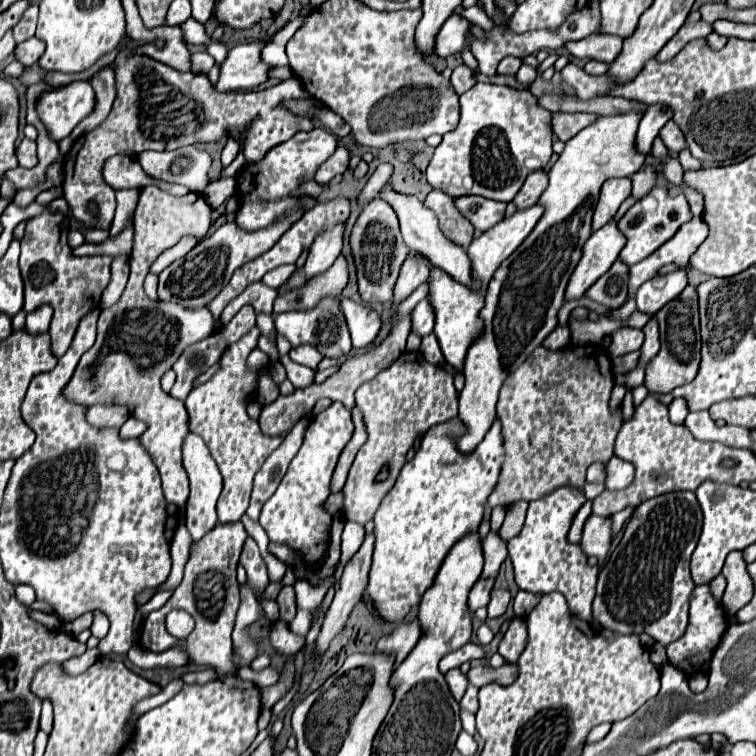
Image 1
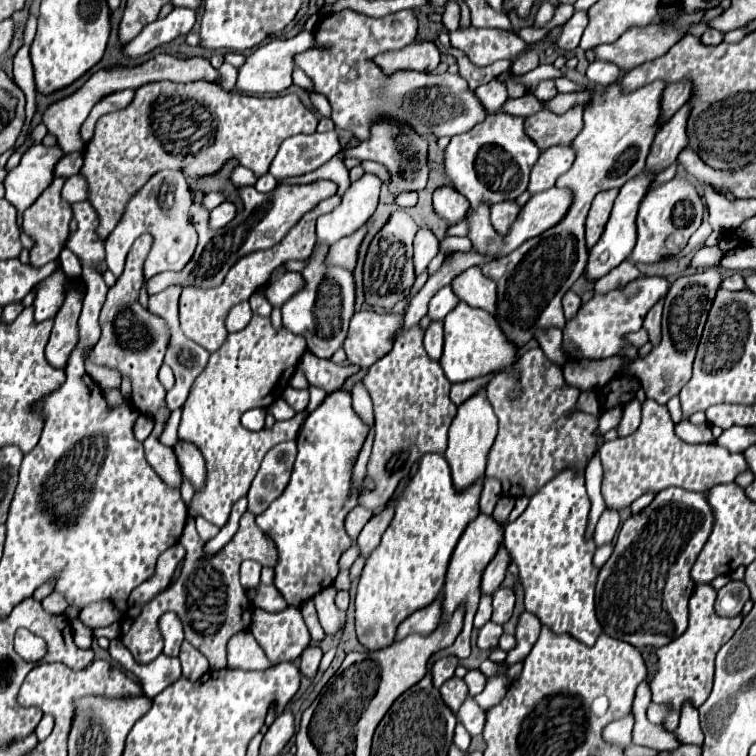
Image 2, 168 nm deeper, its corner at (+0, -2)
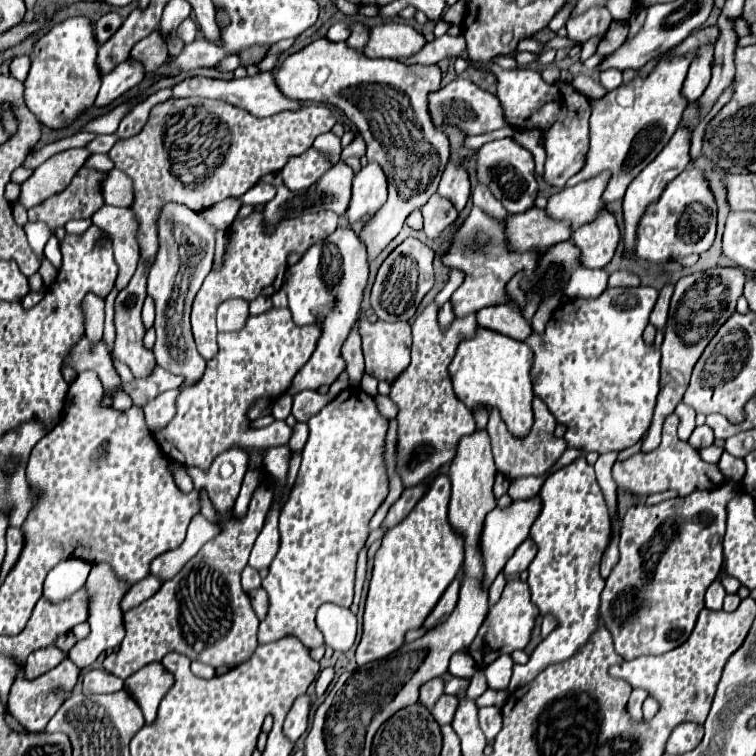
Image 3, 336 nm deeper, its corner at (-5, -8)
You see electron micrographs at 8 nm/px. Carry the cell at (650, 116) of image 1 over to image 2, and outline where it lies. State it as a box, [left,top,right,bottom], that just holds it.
[662,83,690,121]

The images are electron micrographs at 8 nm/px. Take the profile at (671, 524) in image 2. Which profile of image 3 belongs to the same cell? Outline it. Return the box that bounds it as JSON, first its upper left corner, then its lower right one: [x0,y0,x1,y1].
[601,483,735,659]

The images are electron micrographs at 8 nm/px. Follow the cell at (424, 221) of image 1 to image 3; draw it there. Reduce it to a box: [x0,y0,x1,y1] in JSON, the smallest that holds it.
[477,301,531,341]

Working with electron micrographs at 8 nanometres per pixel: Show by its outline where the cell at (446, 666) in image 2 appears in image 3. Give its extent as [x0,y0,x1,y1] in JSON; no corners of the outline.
[419,677,445,707]

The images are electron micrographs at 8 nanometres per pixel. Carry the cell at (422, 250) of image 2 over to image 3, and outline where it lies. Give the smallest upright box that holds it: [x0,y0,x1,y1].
[423,193,457,239]

